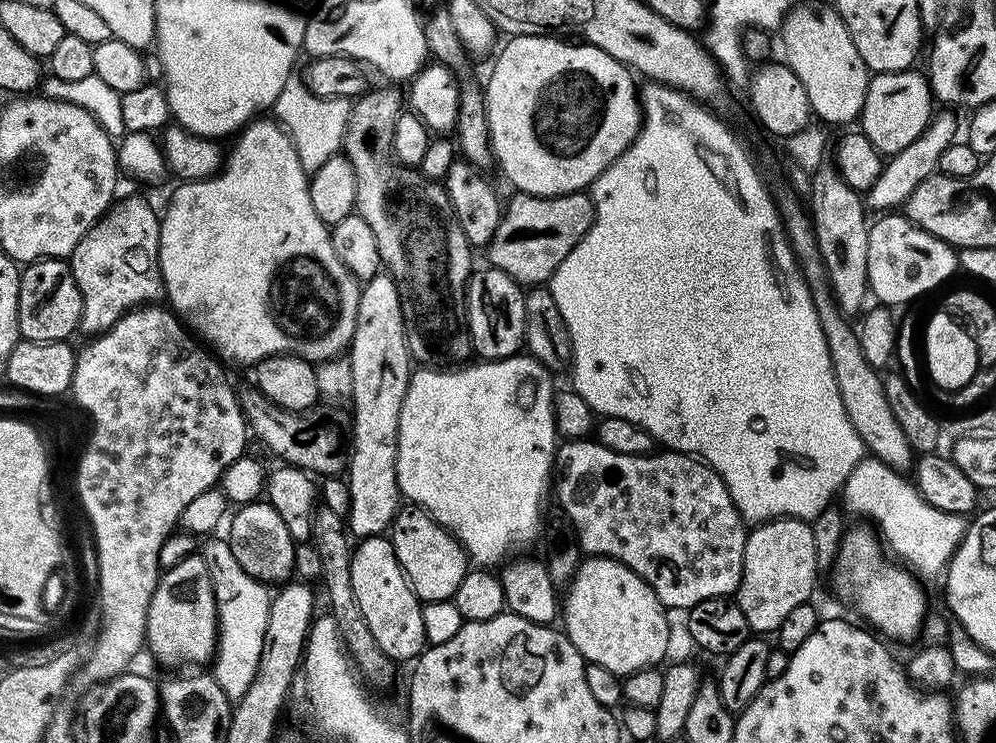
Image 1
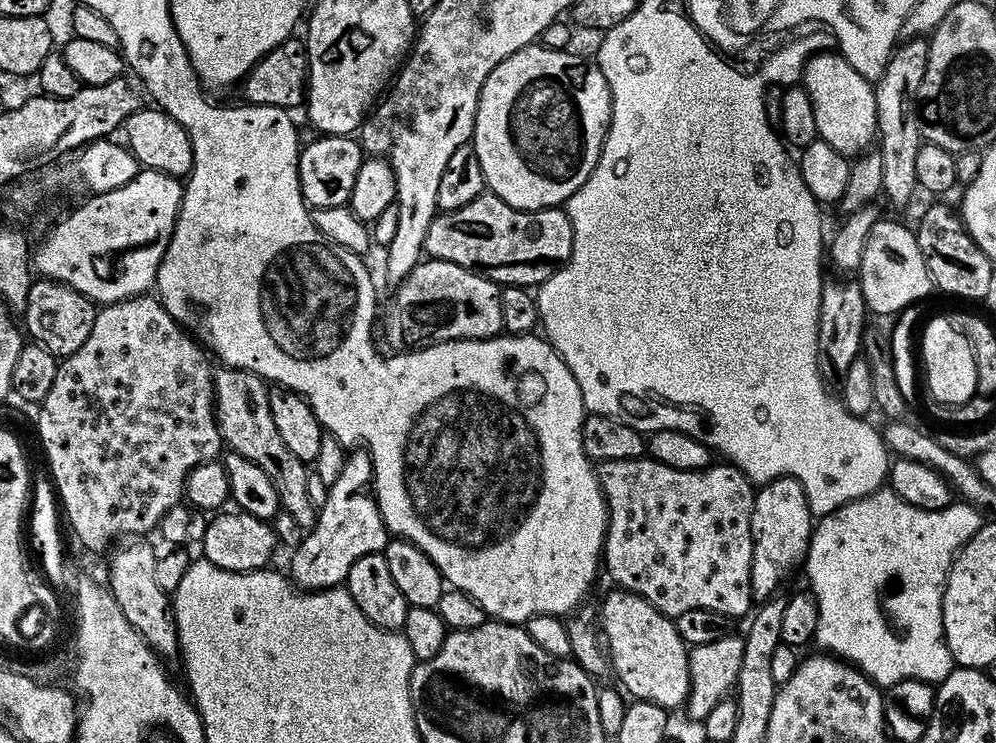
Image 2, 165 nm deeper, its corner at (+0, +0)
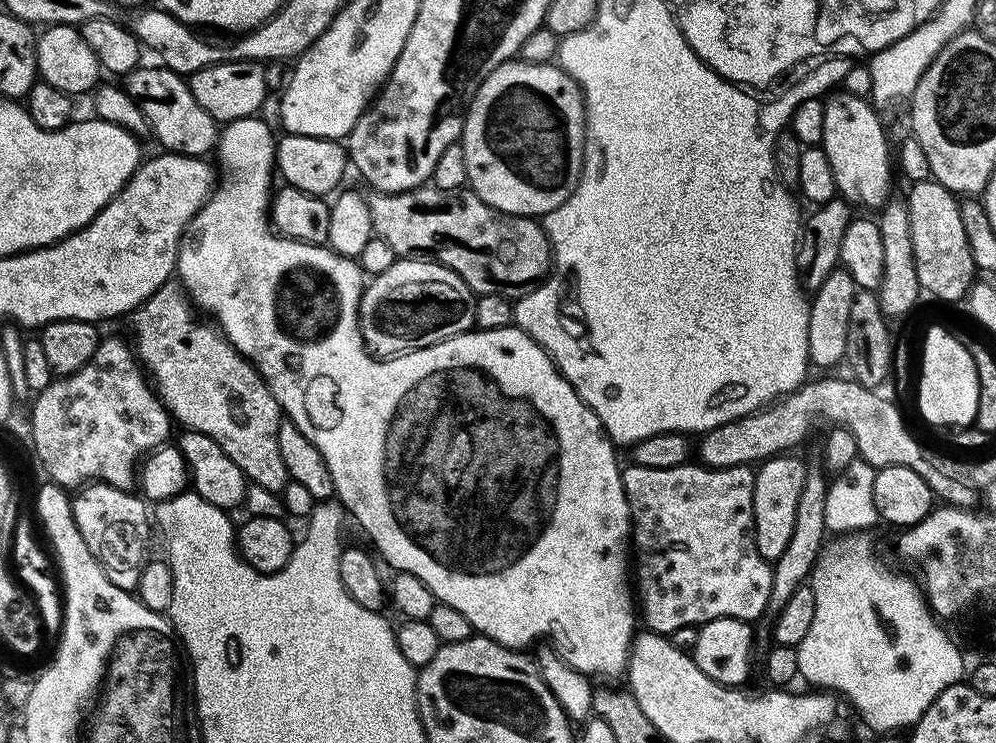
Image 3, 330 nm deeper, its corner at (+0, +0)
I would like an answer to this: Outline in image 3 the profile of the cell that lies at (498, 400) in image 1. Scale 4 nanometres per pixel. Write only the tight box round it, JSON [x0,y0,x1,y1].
[178,115,638,676]

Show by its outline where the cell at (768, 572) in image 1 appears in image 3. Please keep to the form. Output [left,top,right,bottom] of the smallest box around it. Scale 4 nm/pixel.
[754,454,808,562]

